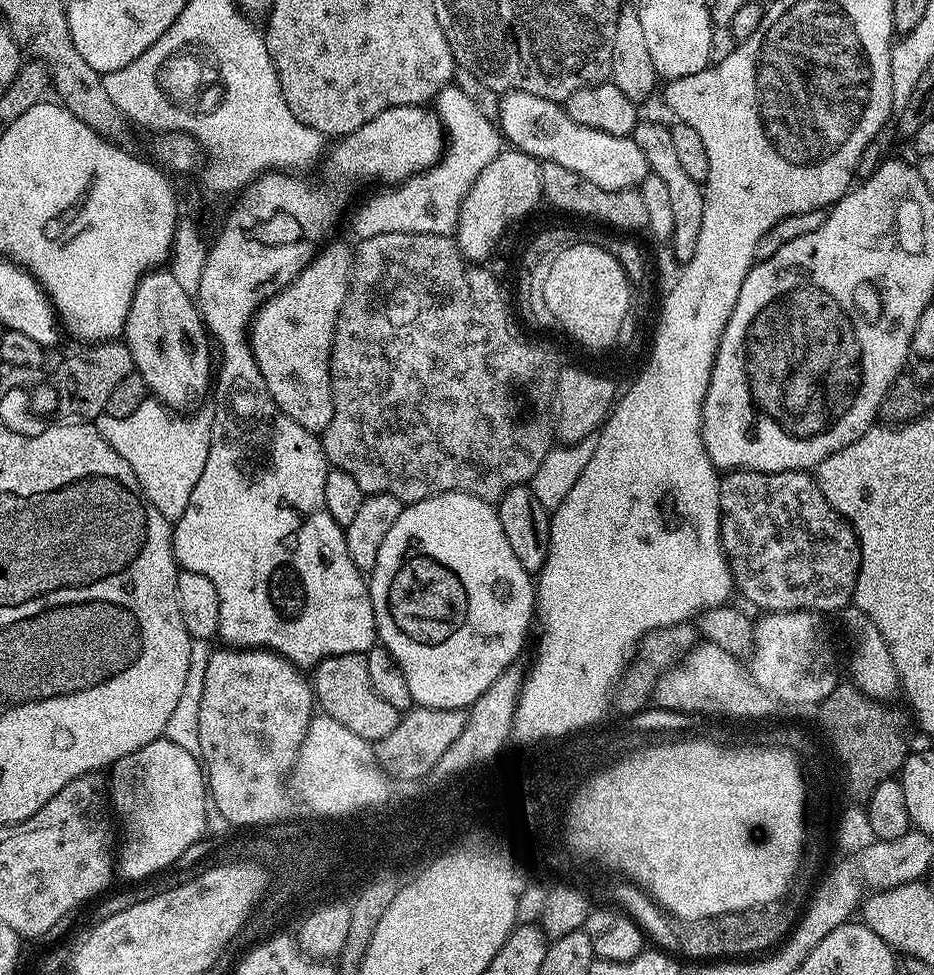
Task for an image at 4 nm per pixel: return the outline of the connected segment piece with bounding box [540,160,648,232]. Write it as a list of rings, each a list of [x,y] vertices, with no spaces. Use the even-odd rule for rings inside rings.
[[[546,160],[540,165],[540,191],[543,199],[549,200],[560,212],[589,216],[590,219],[601,220],[612,228],[626,228],[630,232],[636,232],[639,228],[647,229],[646,205],[636,188],[604,190],[594,186],[594,182],[586,182],[586,178],[574,174],[574,170],[566,170],[566,166],[558,166],[558,162]]]

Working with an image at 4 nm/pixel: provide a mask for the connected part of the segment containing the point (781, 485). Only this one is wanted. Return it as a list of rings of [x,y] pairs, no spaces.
[[[728,470],[720,476],[720,541],[722,550],[728,559],[728,565],[732,571],[732,583],[735,591],[740,592],[753,604],[765,612],[810,612],[813,614],[825,614],[824,612],[836,612],[849,607],[853,603],[852,595],[860,569],[860,539],[856,537],[856,531],[844,517],[839,516],[826,502],[822,490],[816,484],[815,475],[811,471],[803,472],[749,472],[747,470]]]

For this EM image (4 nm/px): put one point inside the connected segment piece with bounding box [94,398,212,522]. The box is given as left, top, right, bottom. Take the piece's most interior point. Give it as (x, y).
(166, 450)

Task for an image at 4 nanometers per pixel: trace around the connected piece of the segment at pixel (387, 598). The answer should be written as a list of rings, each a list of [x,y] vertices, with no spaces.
[[[447,492],[426,498],[417,504],[404,507],[402,514],[398,514],[398,522],[390,526],[386,538],[382,538],[382,546],[378,546],[378,562],[374,562],[368,580],[368,593],[374,606],[376,619],[376,634],[379,643],[402,666],[402,674],[406,674],[406,683],[410,685],[413,705],[421,708],[463,708],[472,707],[472,704],[508,668],[517,663],[520,651],[528,640],[528,627],[533,627],[536,614],[536,585],[533,577],[518,562],[514,550],[510,550],[510,541],[502,530],[502,522],[498,518],[495,507],[489,501],[471,496],[465,492]]]

